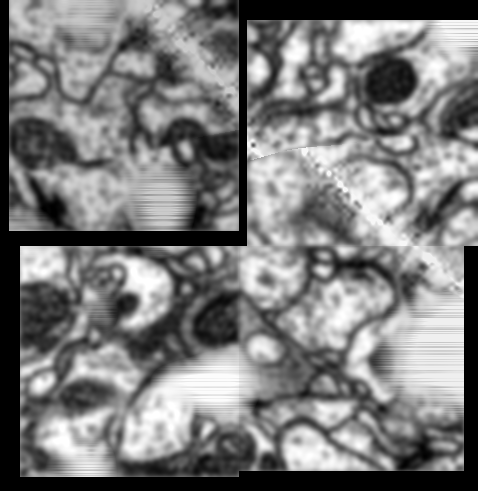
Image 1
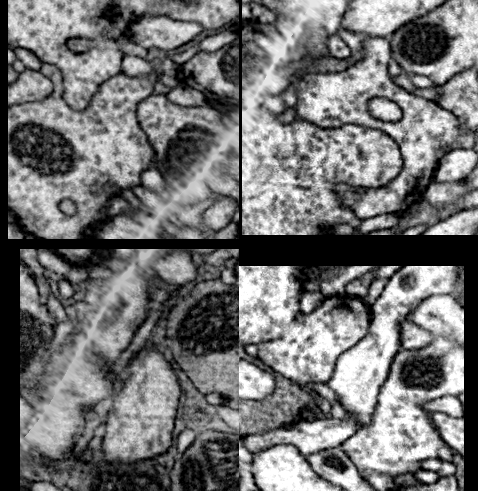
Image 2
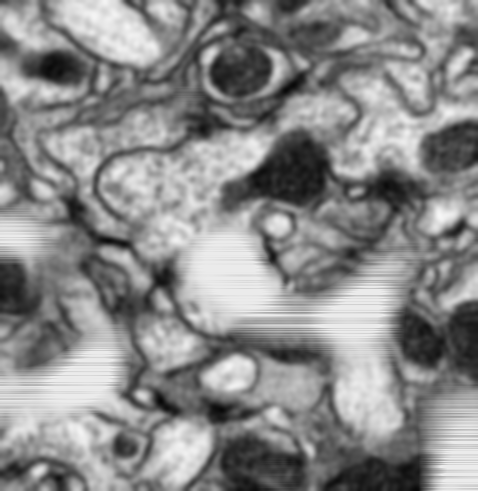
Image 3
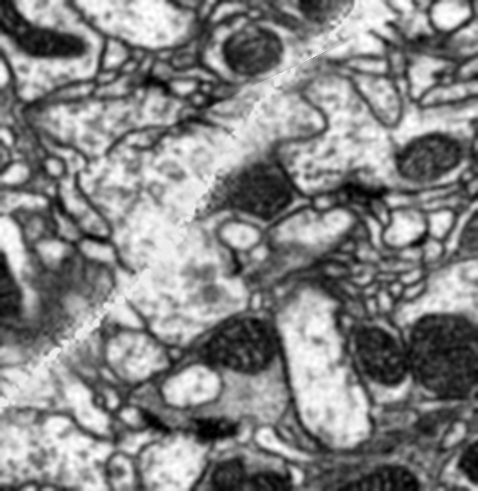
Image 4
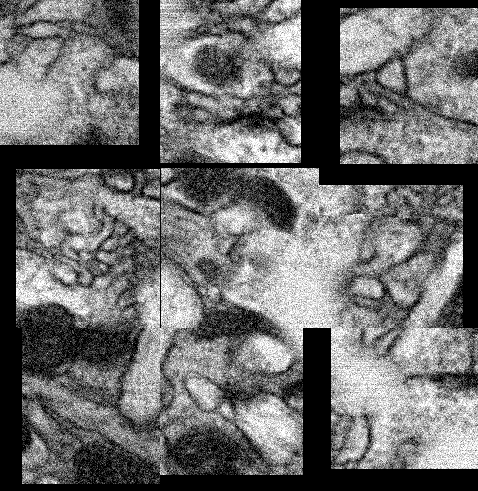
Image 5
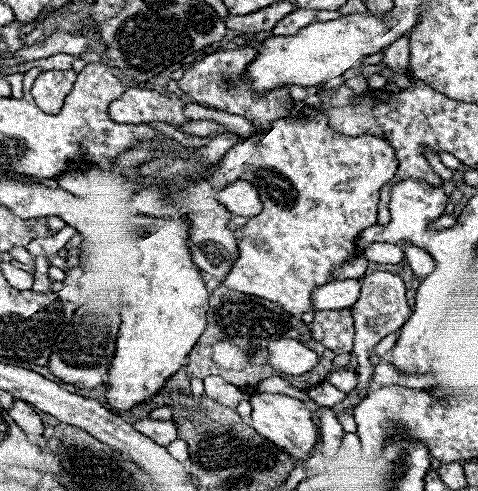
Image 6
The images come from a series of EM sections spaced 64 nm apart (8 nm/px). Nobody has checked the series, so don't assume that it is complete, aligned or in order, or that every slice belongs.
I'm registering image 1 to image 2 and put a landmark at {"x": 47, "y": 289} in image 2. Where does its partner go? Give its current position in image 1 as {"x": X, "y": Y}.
{"x": 79, "y": 264}

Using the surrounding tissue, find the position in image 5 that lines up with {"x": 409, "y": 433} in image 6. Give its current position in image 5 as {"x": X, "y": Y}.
{"x": 418, "y": 425}

